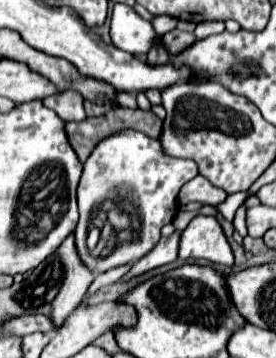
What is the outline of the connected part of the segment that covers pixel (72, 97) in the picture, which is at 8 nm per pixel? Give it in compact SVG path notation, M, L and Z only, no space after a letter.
M64 92L64 94L52 94L44 100L44 104L48 108L52 108L62 120L70 122L70 120L84 120L86 118L86 112L84 112L84 100L78 92Z

